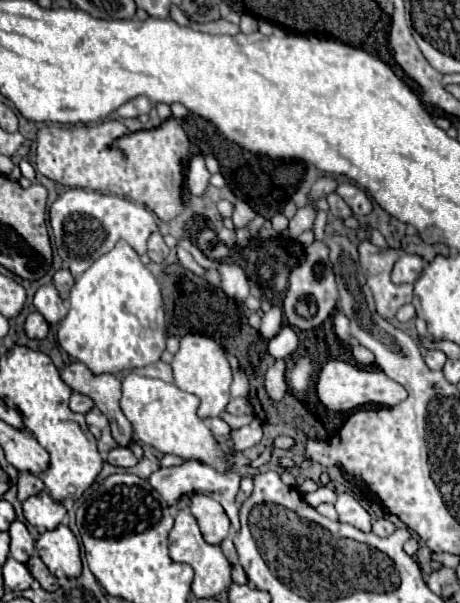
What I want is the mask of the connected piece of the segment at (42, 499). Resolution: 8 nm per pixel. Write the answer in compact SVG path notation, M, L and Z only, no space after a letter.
M40 492L24 502L24 518L38 530L54 530L62 524L66 506L52 502L48 492Z

